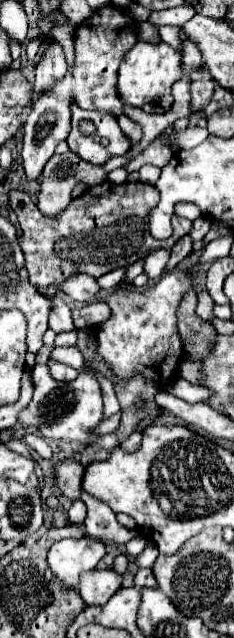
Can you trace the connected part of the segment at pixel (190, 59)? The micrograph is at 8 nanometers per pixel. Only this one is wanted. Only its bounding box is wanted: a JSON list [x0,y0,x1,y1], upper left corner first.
[181,33,203,71]

